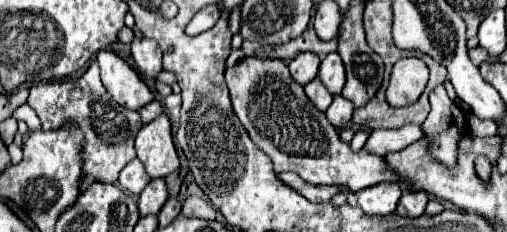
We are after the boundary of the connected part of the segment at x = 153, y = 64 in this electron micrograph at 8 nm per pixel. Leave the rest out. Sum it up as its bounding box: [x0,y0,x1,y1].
[131,39,163,79]

